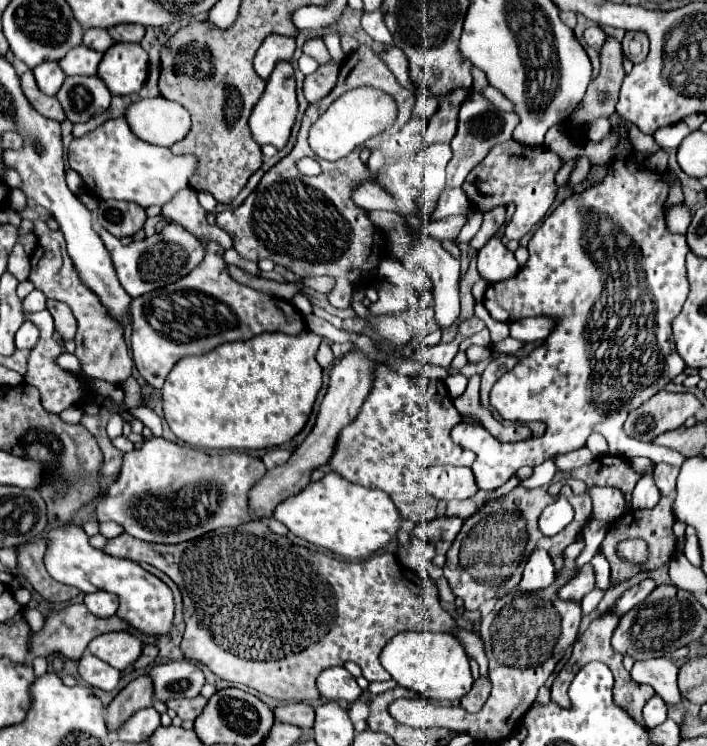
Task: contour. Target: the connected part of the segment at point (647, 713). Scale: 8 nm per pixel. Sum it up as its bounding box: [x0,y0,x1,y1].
[643,695,667,727]

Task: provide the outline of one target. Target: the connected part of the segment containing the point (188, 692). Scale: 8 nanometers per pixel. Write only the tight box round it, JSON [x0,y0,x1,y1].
[149,659,205,703]

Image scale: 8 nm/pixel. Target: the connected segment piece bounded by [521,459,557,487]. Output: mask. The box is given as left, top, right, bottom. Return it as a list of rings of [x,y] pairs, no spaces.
[[[551,459],[551,461],[545,461],[543,465],[535,467],[535,469],[533,469],[533,475],[531,475],[529,479],[521,481],[521,485],[523,485],[523,487],[539,487],[539,485],[547,485],[547,483],[553,479],[555,473],[557,473],[557,467],[555,467],[553,459]]]

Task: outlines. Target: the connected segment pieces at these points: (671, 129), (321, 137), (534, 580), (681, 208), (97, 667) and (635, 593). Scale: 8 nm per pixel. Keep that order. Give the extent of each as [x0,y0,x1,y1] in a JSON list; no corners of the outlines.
[[653,123,691,149],[309,87,397,161],[517,549,555,591],[665,203,691,233],[79,653,121,691],[613,579,655,617]]

